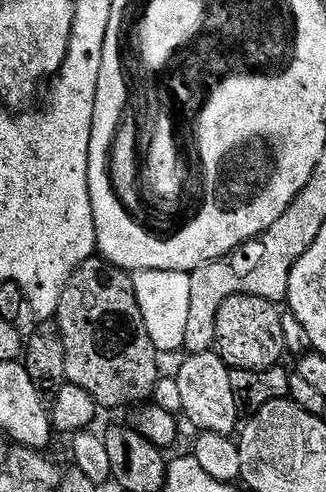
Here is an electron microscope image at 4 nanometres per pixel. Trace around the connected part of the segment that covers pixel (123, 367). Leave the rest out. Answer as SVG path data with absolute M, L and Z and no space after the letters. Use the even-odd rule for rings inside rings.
M103 257L87 259L70 277L54 319L60 325L62 341L66 345L67 382L86 389L101 408L128 409L153 398L162 370L156 360L159 359L158 352L150 341L150 333L146 333L146 321L142 321L142 309L138 309L138 297L134 293L129 272L114 266Z

